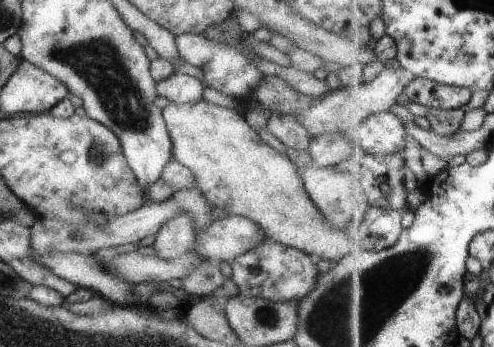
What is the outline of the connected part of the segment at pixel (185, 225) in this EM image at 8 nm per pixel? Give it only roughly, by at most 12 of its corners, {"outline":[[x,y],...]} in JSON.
{"outline":[[178,214],[156,233],[153,248],[163,260],[195,249],[192,218]]}

